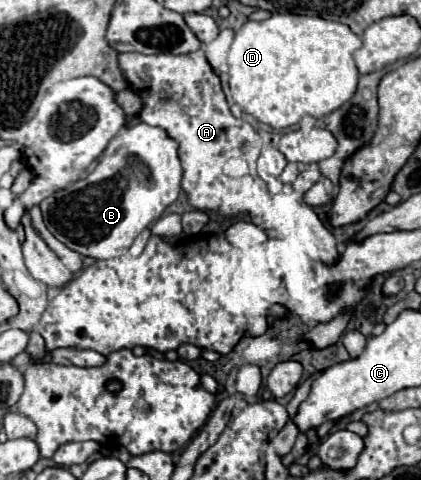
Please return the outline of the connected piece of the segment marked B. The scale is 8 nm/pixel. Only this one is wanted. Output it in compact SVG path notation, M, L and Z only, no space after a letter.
M138 123L130 129L120 131L110 141L110 149L112 153L122 151L126 159L126 167L118 171L118 175L106 175L104 171L102 175L98 175L98 169L96 169L96 175L90 173L86 179L72 183L70 187L46 197L40 203L44 223L54 233L54 237L60 239L70 249L78 251L80 255L92 255L94 259L112 259L112 257L122 255L134 243L134 239L138 237L142 229L146 229L152 221L158 221L162 217L166 207L178 199L180 189L182 189L180 187L182 167L180 167L178 147L174 139L168 139L168 135L164 135L162 127Z

